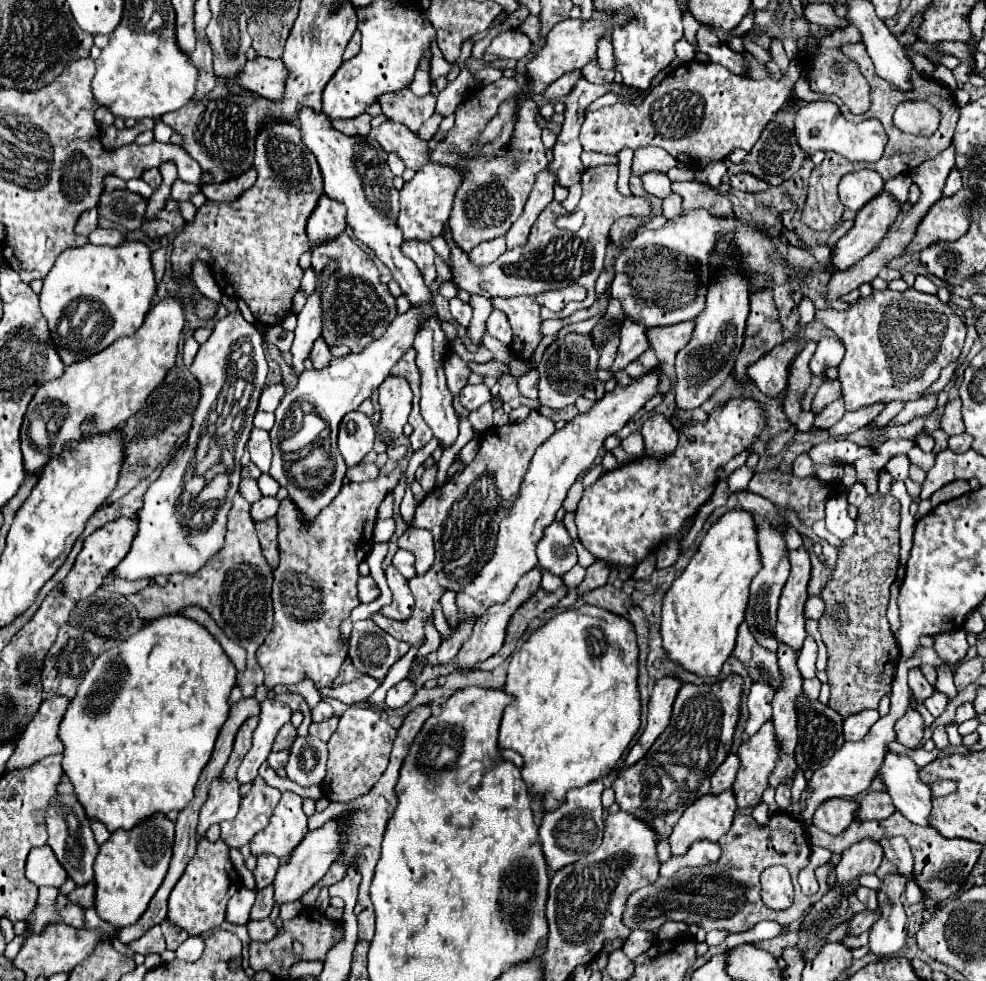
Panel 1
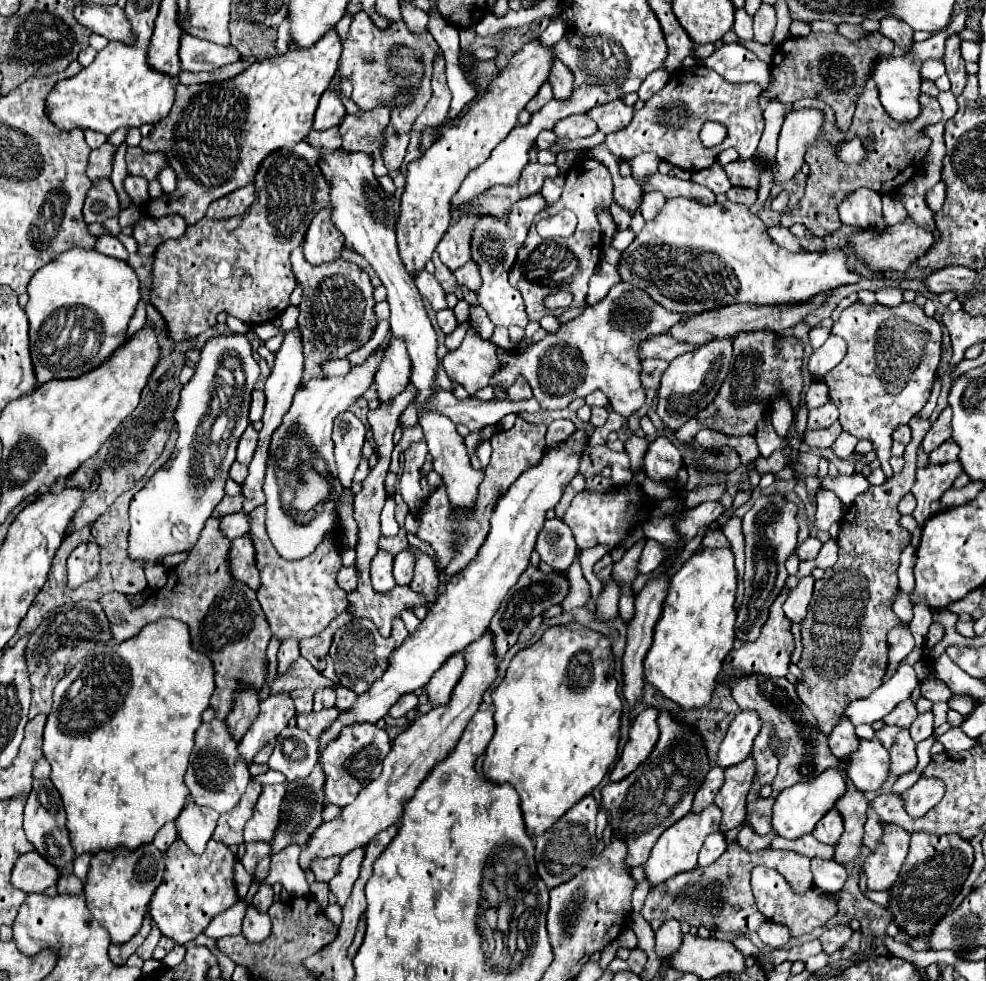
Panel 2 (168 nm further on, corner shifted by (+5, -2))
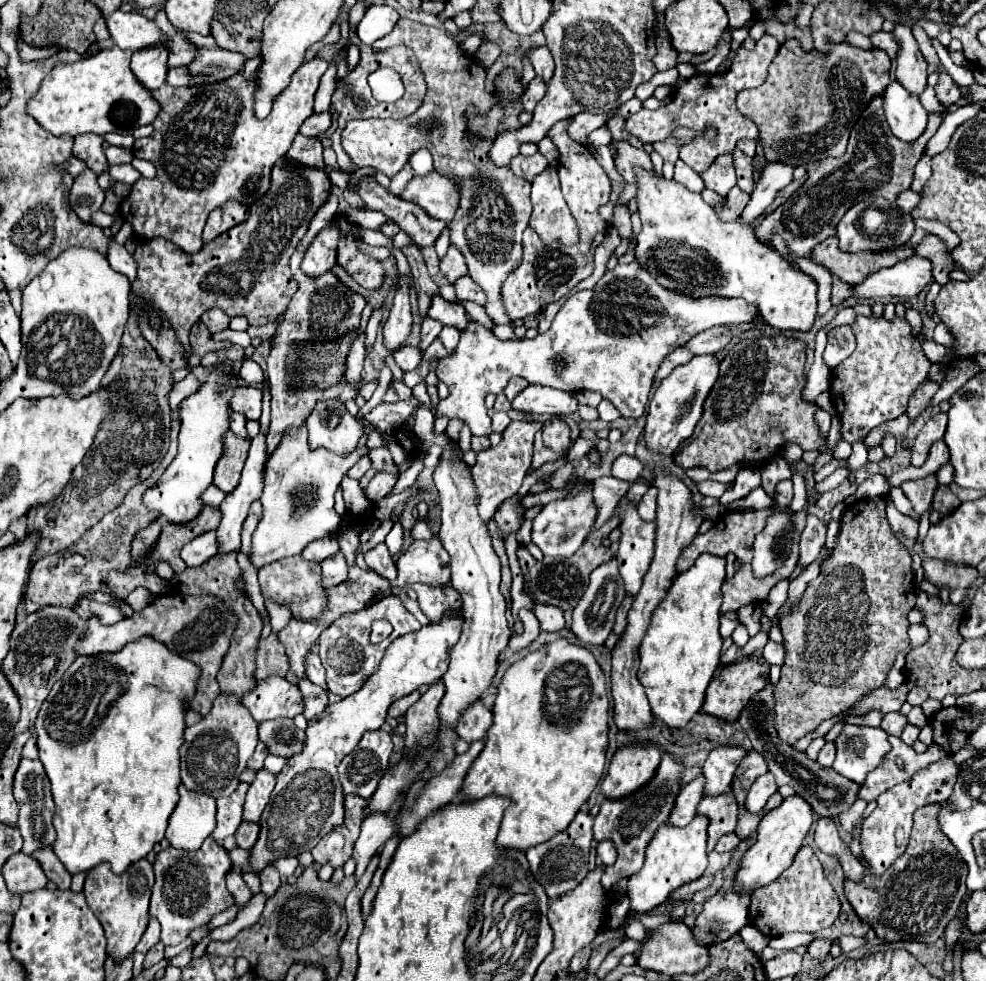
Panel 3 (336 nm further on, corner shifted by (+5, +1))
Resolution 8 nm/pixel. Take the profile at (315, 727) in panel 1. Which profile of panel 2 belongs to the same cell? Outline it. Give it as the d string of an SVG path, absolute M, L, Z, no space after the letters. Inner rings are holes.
M336 707L324 709L320 713L310 713L310 715L298 715L296 717L298 727L308 731L314 739L318 739L336 719L338 719L338 709Z

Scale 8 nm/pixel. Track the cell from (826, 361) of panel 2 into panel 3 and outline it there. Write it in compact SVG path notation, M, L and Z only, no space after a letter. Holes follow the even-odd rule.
M836 326L828 332L828 344L824 350L824 362L828 368L836 368L854 352L854 330L852 326Z

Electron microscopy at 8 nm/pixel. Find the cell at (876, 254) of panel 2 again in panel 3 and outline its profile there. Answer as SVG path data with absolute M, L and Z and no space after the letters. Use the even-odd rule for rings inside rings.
M836 236L826 238L820 246L810 252L810 258L816 264L822 264L832 276L838 276L842 282L856 284L862 282L868 274L896 264L900 258L910 258L912 248L900 246L884 254L844 254L836 246Z

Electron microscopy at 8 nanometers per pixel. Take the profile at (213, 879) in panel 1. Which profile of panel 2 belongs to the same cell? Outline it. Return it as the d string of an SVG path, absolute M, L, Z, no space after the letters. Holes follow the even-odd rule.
M180 839L170 845L166 853L164 879L150 903L150 915L162 935L174 939L180 945L194 941L220 911L232 907L238 901L232 877L234 859L234 853L224 843L214 839L208 841L208 847L202 855L194 855Z

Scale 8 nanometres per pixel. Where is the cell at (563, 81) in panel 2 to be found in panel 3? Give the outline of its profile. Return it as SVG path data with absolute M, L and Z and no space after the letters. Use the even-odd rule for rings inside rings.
M538 46L538 48L530 48L526 54L524 54L532 66L534 66L534 72L536 76L540 76L544 82L548 82L548 78L552 78L552 54L546 46Z

